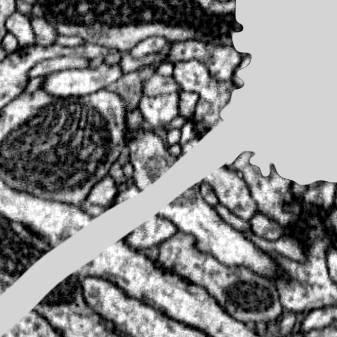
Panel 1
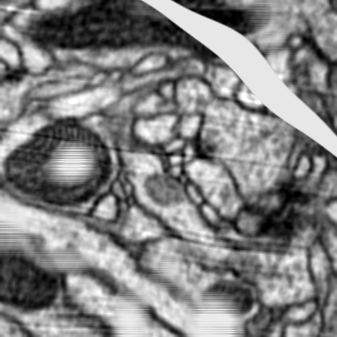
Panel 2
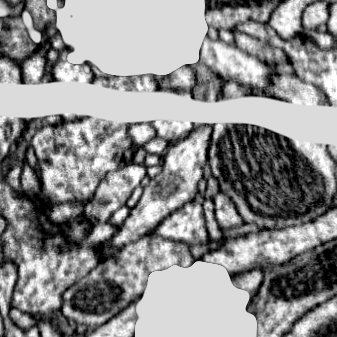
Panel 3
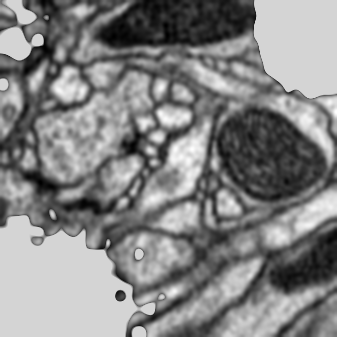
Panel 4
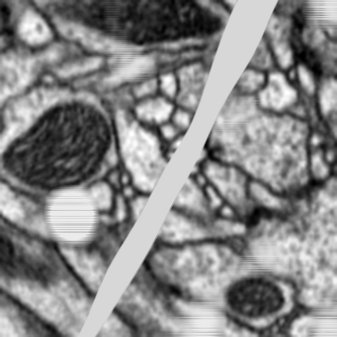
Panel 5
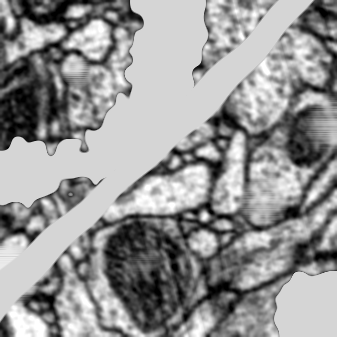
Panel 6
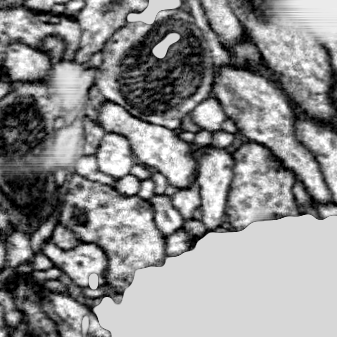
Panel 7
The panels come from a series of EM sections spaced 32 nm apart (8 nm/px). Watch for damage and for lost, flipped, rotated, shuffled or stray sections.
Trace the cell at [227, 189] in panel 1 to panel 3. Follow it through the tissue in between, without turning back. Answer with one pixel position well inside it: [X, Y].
[112, 192]

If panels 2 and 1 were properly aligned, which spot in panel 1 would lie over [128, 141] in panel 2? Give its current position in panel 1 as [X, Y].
[132, 120]

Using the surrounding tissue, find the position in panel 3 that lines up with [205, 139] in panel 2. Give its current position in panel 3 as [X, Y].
[124, 147]

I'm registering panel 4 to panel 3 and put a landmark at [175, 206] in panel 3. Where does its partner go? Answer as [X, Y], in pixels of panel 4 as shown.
[175, 201]

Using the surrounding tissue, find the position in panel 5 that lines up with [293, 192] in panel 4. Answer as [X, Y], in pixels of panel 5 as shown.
[28, 182]

